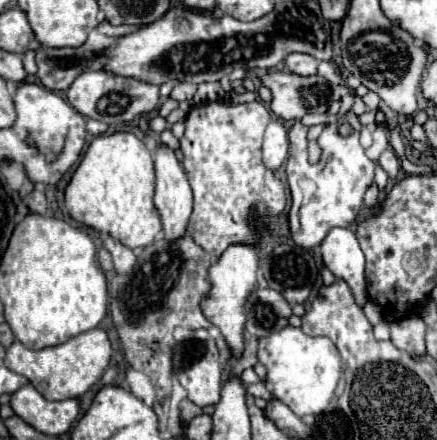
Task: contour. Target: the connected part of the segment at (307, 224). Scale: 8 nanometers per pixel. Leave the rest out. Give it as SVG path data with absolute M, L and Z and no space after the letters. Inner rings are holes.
M352 110L346 114L344 120L328 124L318 140L322 148L322 158L320 162L310 164L306 146L308 128L300 122L290 128L290 158L286 162L286 178L292 194L292 206L288 212L288 222L292 230L292 240L298 246L314 248L326 238L332 228L348 226L356 220L364 200L364 192L374 182L374 162L364 154L364 148L360 146L360 130L362 124ZM340 122L350 122L356 132L348 138L340 138L336 134Z

